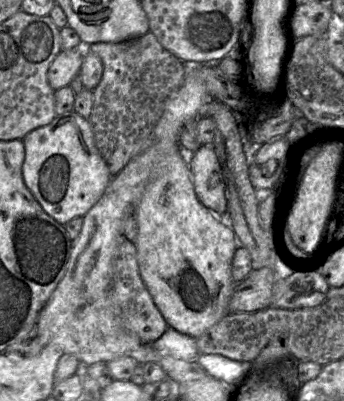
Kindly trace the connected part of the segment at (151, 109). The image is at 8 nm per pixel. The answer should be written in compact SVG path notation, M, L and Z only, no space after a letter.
M150 31L134 40L120 43L99 42L84 46L86 52L96 54L103 63L102 79L92 90L94 101L89 122L94 132L96 146L113 177L131 159L151 145L154 128L163 114L167 100L183 84L185 63L166 50Z

